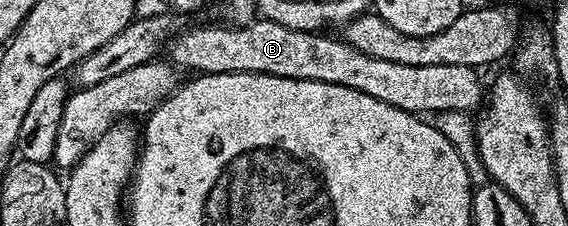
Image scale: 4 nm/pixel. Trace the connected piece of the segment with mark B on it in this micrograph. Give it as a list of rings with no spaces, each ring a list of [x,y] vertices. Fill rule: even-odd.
[[[261,18],[237,26],[222,24],[202,24],[187,32],[179,31],[169,41],[169,59],[179,69],[191,68],[194,74],[247,72],[348,86],[372,98],[380,98],[380,102],[388,102],[400,110],[415,114],[444,111],[470,114],[474,112],[473,108],[481,109],[484,104],[484,84],[482,88],[479,73],[468,66],[404,66],[401,62],[384,62],[384,58],[360,54],[360,50],[348,46],[341,38],[333,40],[321,31],[288,30],[277,22]]]

